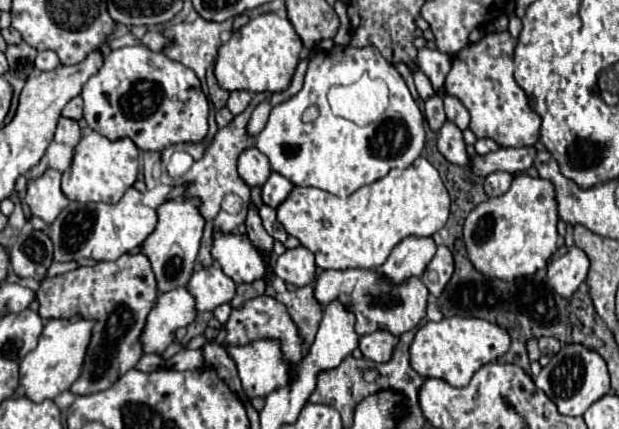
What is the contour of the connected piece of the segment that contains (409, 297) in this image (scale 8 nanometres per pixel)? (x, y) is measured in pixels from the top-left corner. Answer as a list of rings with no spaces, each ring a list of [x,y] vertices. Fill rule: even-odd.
[[[347,269],[323,271],[315,283],[315,297],[321,305],[331,303],[333,299],[339,299],[343,305],[347,305],[357,317],[355,329],[359,335],[369,335],[373,331],[385,329],[399,337],[401,333],[417,327],[417,323],[425,317],[429,291],[419,277],[413,277],[403,285],[391,285],[385,283],[385,279],[371,269]]]

